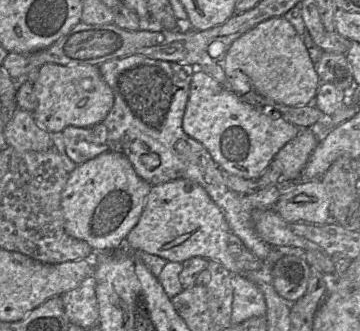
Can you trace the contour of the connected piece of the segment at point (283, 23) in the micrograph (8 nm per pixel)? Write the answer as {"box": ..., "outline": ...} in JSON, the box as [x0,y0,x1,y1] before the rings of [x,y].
{"box":[222,17,320,106],"outline":[[[281,17],[265,20],[237,38],[228,49],[222,66],[229,84],[248,81],[262,96],[287,106],[313,105],[320,85],[303,39],[293,26]]]}

